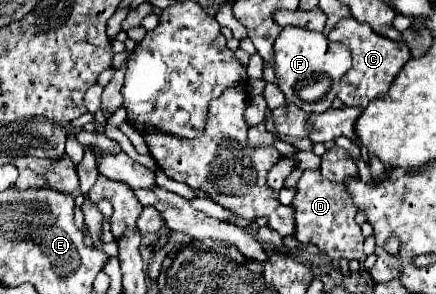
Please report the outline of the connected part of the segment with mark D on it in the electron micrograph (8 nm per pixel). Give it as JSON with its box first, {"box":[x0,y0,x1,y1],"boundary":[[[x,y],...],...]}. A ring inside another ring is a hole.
{"box":[293,170,363,260],"boundary":[[[305,170],[297,182],[297,192],[293,198],[295,210],[295,238],[301,244],[315,244],[321,254],[331,260],[361,260],[363,254],[363,234],[361,226],[355,222],[357,208],[343,184],[323,178],[321,170]]]}

